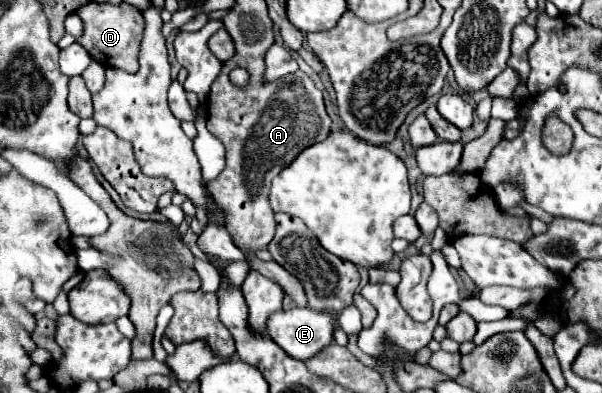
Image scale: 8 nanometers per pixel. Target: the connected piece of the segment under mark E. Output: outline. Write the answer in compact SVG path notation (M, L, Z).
M290 309L272 313L266 333L290 357L306 361L334 341L332 317L314 309Z

